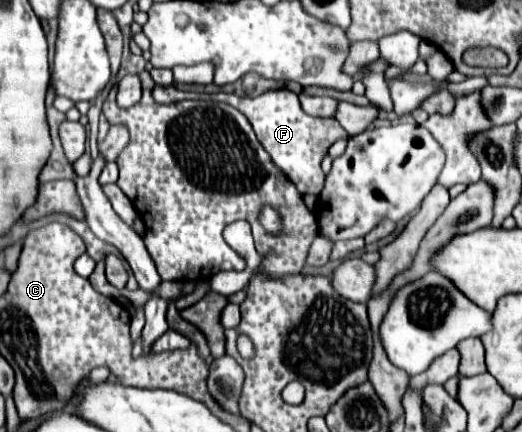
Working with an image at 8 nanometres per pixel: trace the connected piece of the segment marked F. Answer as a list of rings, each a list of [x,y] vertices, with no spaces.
[[[269,90],[255,98],[241,98],[235,94],[213,94],[217,102],[227,102],[237,108],[245,118],[251,122],[257,140],[269,152],[273,162],[293,180],[301,194],[315,194],[319,196],[325,182],[325,174],[321,170],[321,162],[327,156],[327,150],[333,142],[347,138],[347,132],[335,118],[315,118],[301,110],[299,96],[289,90]]]

